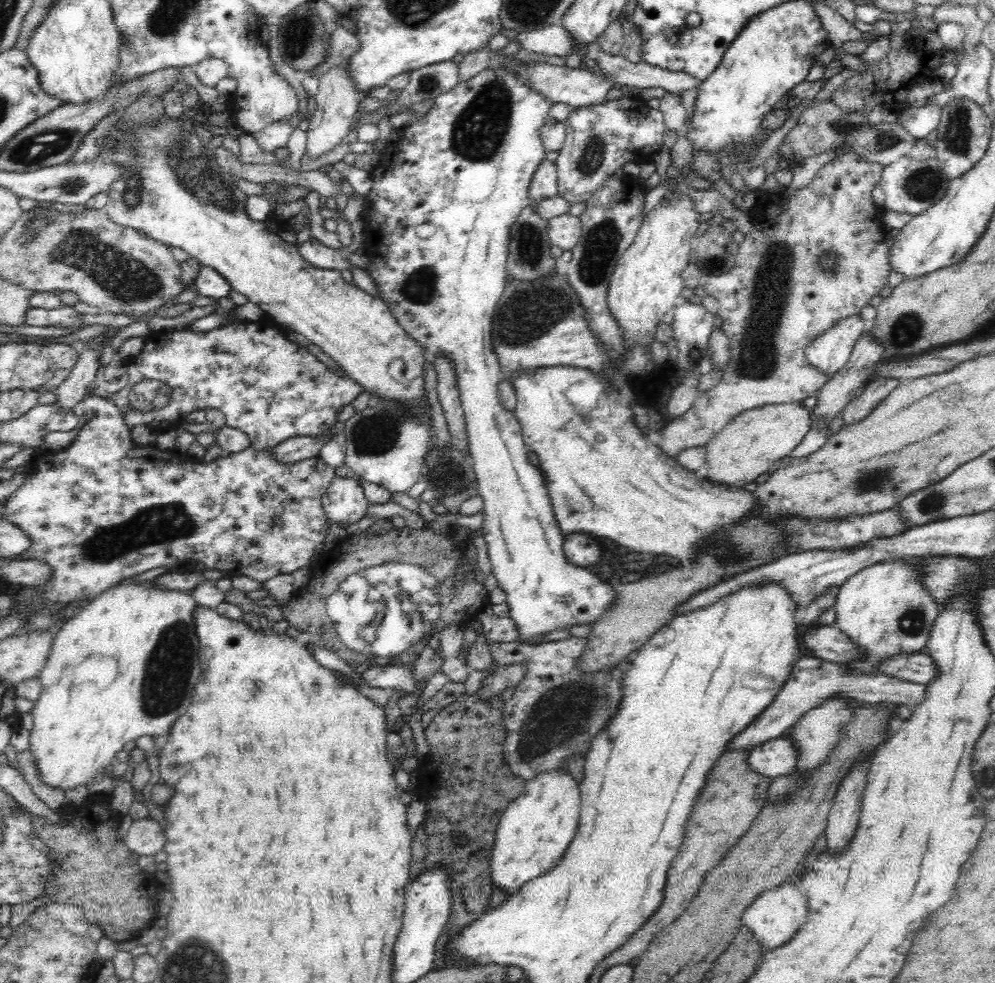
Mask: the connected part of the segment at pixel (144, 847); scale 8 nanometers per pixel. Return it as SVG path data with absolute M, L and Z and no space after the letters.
M137 819L132 822L123 840L134 856L155 855L165 847L165 829L155 820Z

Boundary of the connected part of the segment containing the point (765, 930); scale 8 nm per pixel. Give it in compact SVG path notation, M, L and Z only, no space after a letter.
M791 881L784 882L776 889L766 890L760 894L746 910L741 918L743 926L746 926L762 945L762 948L776 948L788 942L806 922L806 898L799 886Z

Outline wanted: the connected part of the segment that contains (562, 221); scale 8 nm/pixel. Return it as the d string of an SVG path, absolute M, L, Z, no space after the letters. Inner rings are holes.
M569 212L546 220L546 228L551 244L562 250L571 250L576 246L584 229L579 217L572 216Z

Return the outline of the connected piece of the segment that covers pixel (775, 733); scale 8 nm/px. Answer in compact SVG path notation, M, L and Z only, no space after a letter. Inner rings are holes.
M801 657L794 670L790 672L787 681L782 690L776 695L776 698L761 712L744 730L740 730L728 744L726 751L735 751L742 749L752 749L762 742L780 738L786 728L790 728L802 714L808 710L816 708L820 702L828 700L830 696L839 698L851 698L851 700L862 700L868 705L880 705L883 703L905 704L909 708L915 708L924 699L926 694L926 685L916 684L894 678L892 676L880 673L879 675L864 675L860 671L844 668L844 665L838 663L826 662L813 657Z

